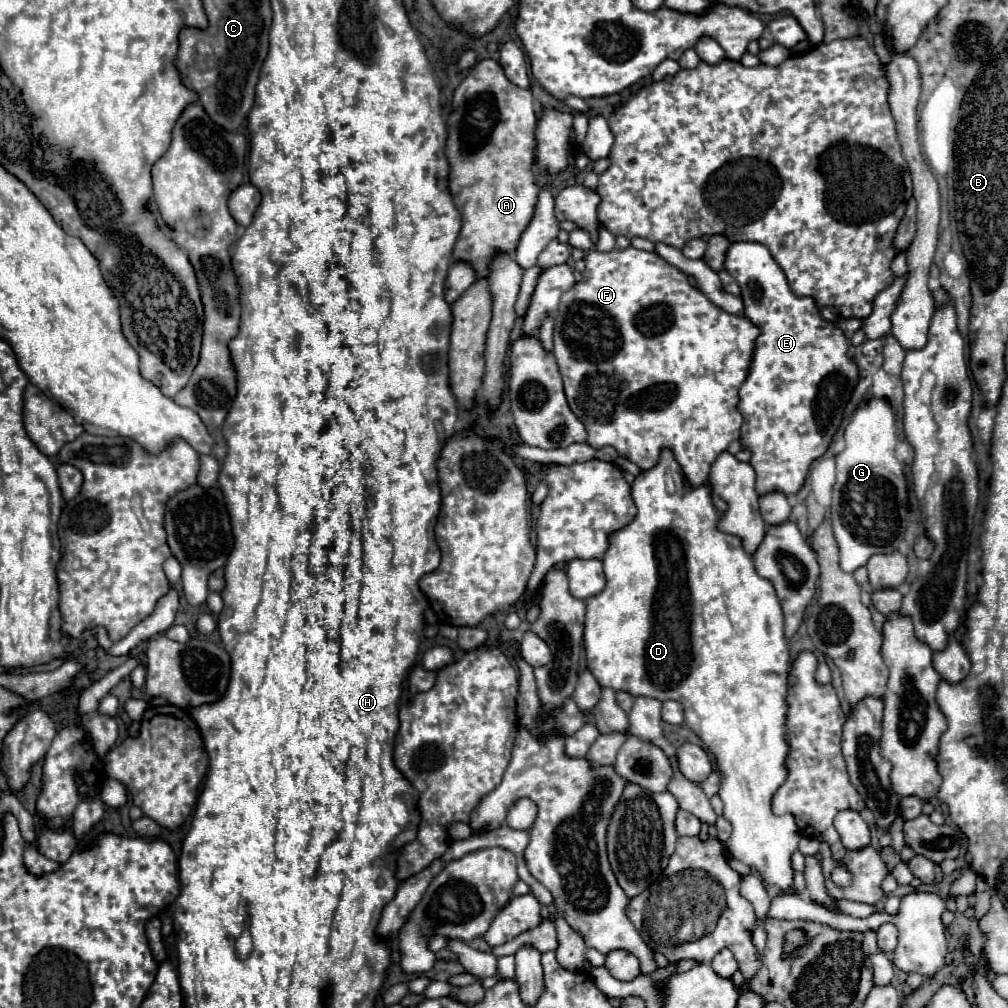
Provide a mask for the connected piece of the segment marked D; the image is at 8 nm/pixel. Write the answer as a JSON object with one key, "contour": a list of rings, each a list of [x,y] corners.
{"contour":[[[664,451],[664,453],[662,453],[662,457],[660,457],[660,461],[658,461],[656,467],[652,467],[650,471],[642,471],[642,473],[634,479],[634,483],[632,483],[632,499],[634,499],[634,503],[636,503],[636,507],[638,507],[638,515],[634,517],[634,521],[632,521],[630,525],[626,525],[624,529],[620,529],[620,531],[616,531],[614,535],[610,535],[610,547],[608,547],[604,559],[602,559],[602,563],[604,563],[604,575],[606,575],[606,587],[604,587],[604,591],[602,591],[600,595],[594,595],[594,597],[586,599],[586,623],[584,623],[586,667],[588,667],[588,671],[596,677],[596,681],[600,683],[600,687],[610,687],[610,689],[614,689],[614,691],[626,691],[626,693],[630,693],[630,695],[634,695],[634,697],[652,697],[652,699],[658,699],[658,701],[660,701],[660,699],[664,699],[664,701],[672,699],[672,701],[682,703],[682,707],[684,707],[684,723],[686,723],[686,725],[688,725],[688,727],[704,741],[706,751],[710,751],[710,753],[716,757],[716,765],[718,765],[716,771],[718,771],[718,775],[720,775],[720,791],[718,791],[718,797],[720,797],[722,803],[724,803],[724,813],[722,813],[722,815],[732,823],[732,835],[730,835],[730,839],[724,843],[726,849],[728,849],[728,855],[734,857],[734,859],[738,859],[738,861],[742,861],[744,865],[748,865],[748,867],[752,869],[752,873],[756,873],[756,875],[764,881],[764,887],[766,887],[766,889],[774,885],[774,887],[778,887],[780,893],[796,893],[796,891],[794,891],[794,869],[790,867],[790,857],[792,857],[792,853],[798,849],[800,831],[798,831],[798,827],[796,827],[794,815],[774,815],[772,809],[770,809],[772,795],[774,795],[776,789],[786,781],[786,775],[788,775],[788,769],[786,769],[786,755],[788,755],[788,749],[790,749],[790,747],[788,747],[788,739],[786,739],[786,711],[788,711],[788,707],[786,707],[786,695],[788,695],[790,649],[788,649],[788,641],[786,641],[786,637],[784,637],[784,617],[782,617],[782,607],[780,607],[780,603],[778,603],[776,591],[774,591],[774,587],[772,587],[770,581],[762,579],[762,577],[754,571],[752,557],[744,551],[742,541],[740,541],[738,537],[734,537],[734,535],[728,535],[728,533],[722,533],[722,531],[716,529],[716,523],[718,523],[720,515],[718,515],[718,511],[714,509],[714,505],[712,505],[712,491],[710,491],[710,487],[708,487],[708,485],[702,485],[702,487],[698,487],[698,489],[690,487],[690,485],[686,483],[684,475],[682,475],[680,465],[674,461],[674,457],[672,457],[670,451]]]}

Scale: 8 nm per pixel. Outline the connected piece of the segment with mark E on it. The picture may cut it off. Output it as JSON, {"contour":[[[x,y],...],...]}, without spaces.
{"contour":[[[738,241],[726,253],[726,271],[738,281],[742,301],[746,303],[746,319],[752,321],[760,333],[754,339],[754,353],[748,377],[740,387],[738,411],[744,421],[740,427],[740,445],[750,451],[750,465],[756,471],[756,493],[766,495],[778,491],[782,495],[796,495],[804,485],[808,467],[822,457],[838,431],[848,399],[858,385],[858,365],[850,355],[850,345],[844,331],[820,317],[820,307],[810,297],[796,297],[786,281],[784,271],[772,259],[768,249],[760,243]]]}

